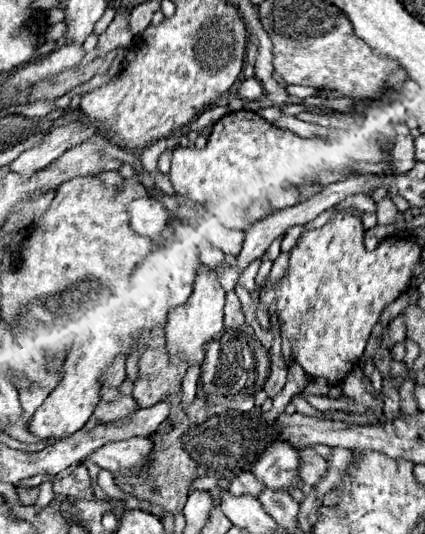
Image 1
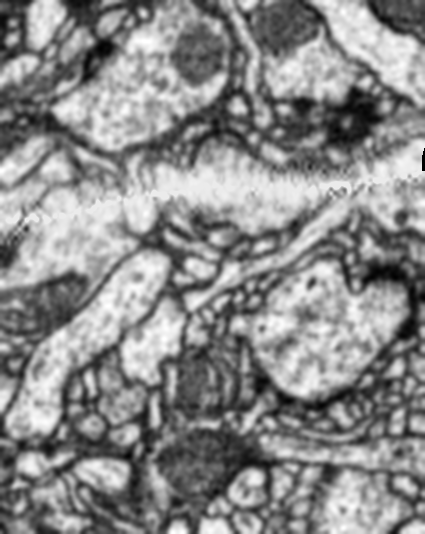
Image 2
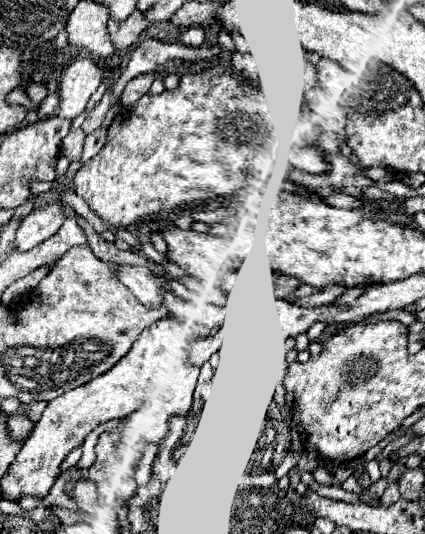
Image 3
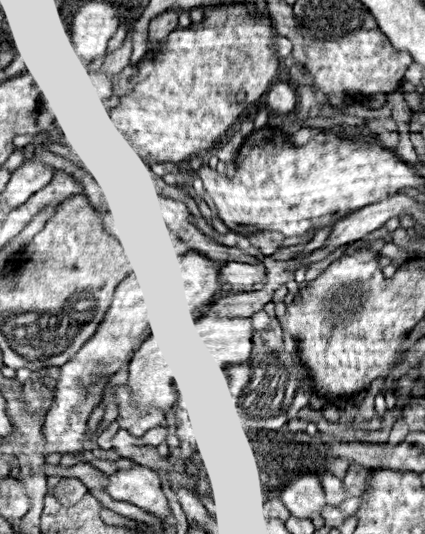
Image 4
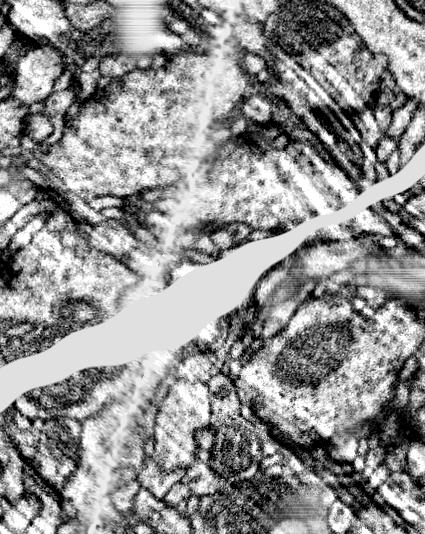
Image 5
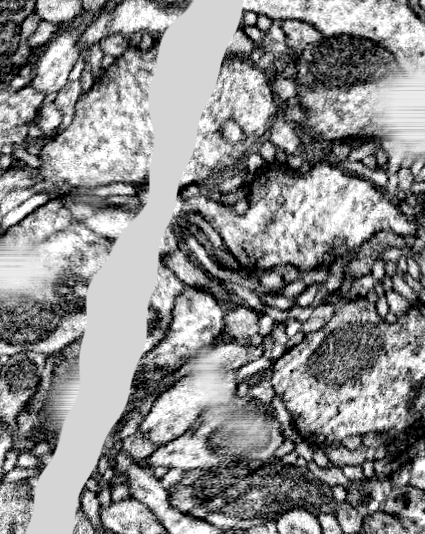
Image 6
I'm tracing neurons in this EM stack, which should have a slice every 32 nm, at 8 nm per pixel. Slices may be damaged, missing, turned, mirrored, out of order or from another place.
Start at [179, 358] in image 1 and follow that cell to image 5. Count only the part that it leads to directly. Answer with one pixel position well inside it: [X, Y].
[160, 484]

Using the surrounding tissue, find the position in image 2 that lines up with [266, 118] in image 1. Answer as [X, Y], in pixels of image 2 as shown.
[251, 146]

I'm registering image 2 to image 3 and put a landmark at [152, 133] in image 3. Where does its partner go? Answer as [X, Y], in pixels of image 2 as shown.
[136, 65]

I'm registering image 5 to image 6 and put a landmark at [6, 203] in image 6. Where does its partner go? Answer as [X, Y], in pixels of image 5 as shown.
[13, 221]

